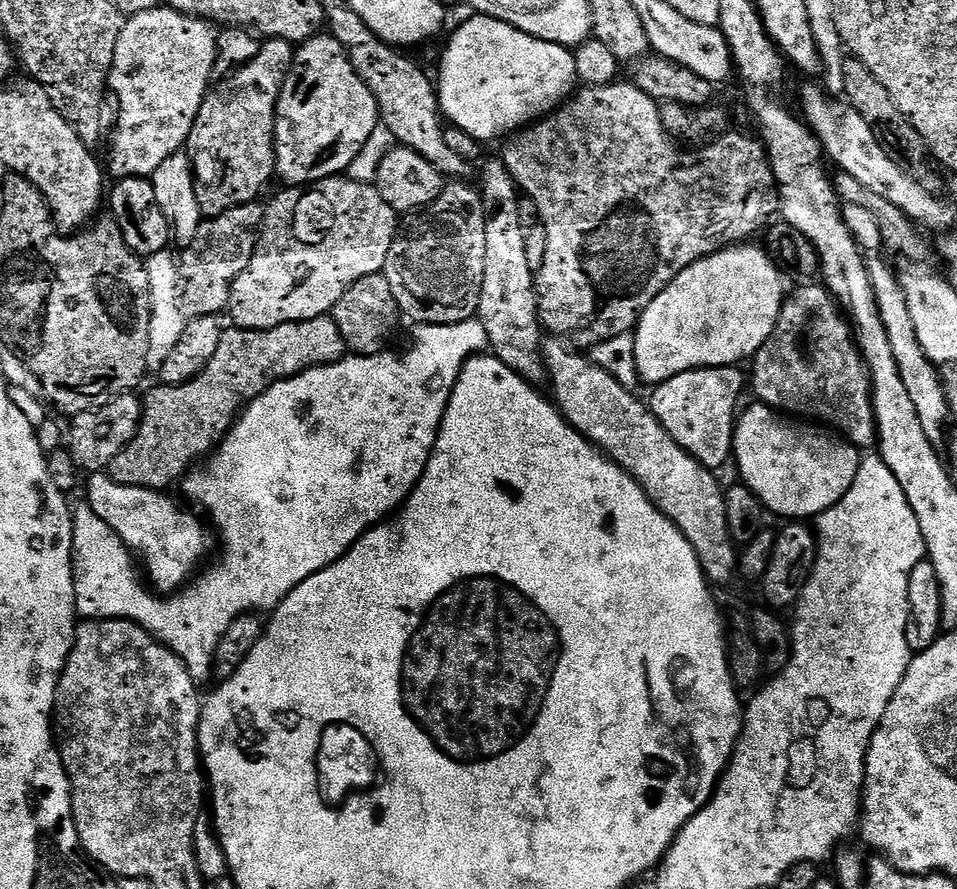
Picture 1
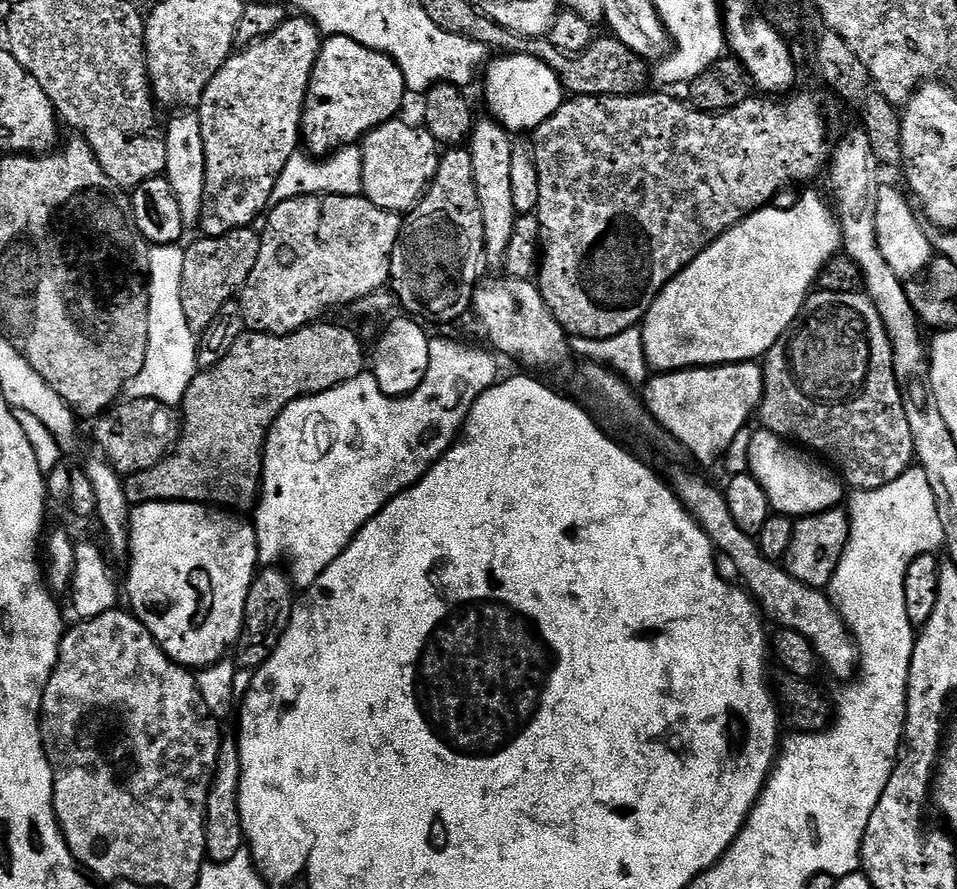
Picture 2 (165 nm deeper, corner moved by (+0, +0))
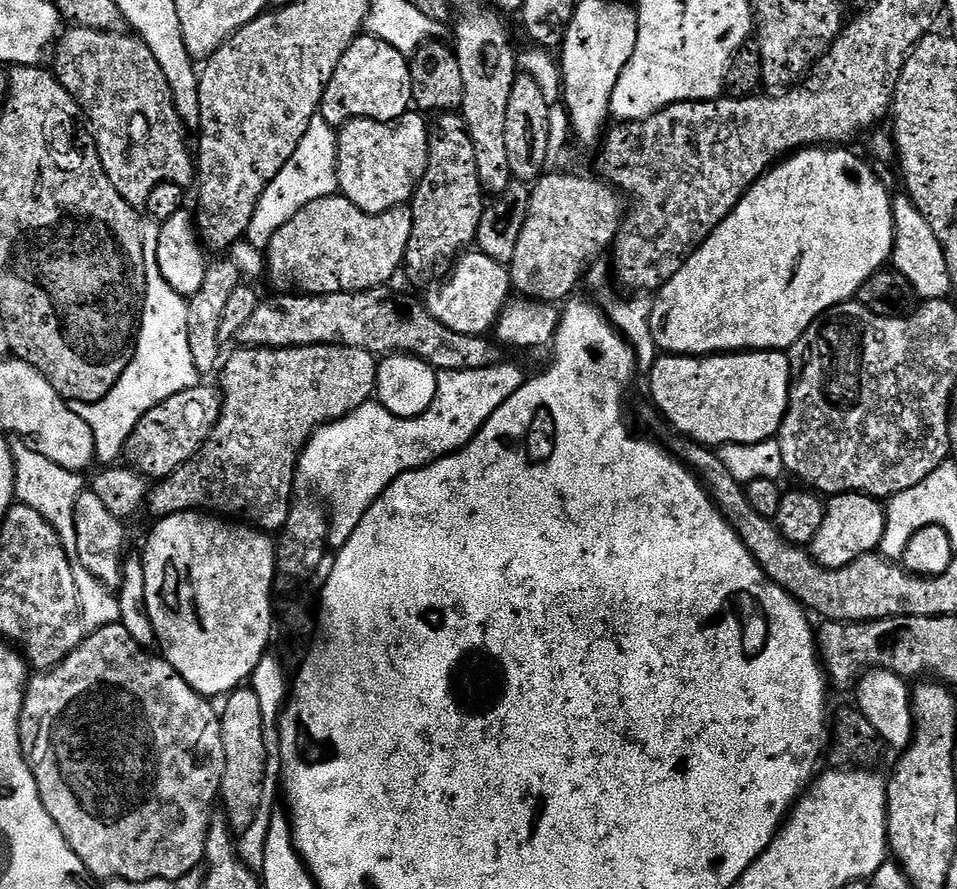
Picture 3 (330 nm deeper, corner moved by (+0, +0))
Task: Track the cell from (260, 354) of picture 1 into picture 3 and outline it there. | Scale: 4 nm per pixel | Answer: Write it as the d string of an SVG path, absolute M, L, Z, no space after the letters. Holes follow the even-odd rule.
M315 344L314 346L302 346L301 348L249 348L247 346L237 347L237 352L232 357L223 361L219 369L220 384L218 391L222 397L220 402L220 417L214 426L214 430L208 435L206 443L197 450L192 457L178 470L174 470L163 480L157 480L151 485L146 501L147 511L153 512L153 517L173 516L179 512L195 512L207 510L212 514L219 514L224 518L231 518L236 522L243 522L249 526L255 526L269 534L279 533L281 526L286 522L288 511L291 510L294 497L292 497L292 483L298 480L298 465L300 453L304 445L312 438L312 433L324 424L330 424L333 420L340 420L343 416L349 416L358 406L369 403L376 391L377 357L366 350L347 348L341 344Z

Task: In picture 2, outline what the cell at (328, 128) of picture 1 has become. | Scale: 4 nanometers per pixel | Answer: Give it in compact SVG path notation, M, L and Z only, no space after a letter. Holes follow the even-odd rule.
M327 37L321 43L304 99L304 113L300 119L303 147L313 157L323 158L363 141L378 125L401 115L404 96L402 70L386 53L359 45L353 38Z

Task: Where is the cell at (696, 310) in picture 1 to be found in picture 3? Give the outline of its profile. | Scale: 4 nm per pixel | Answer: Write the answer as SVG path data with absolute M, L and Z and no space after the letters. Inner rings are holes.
M813 146L803 149L798 152L793 152L787 158L780 161L779 164L768 169L759 180L756 181L756 185L750 189L750 191L743 196L738 202L738 206L734 206L734 210L721 224L719 224L715 230L710 234L710 238L706 238L706 242L701 248L696 251L692 257L684 263L682 270L678 270L678 274L674 274L674 278L670 278L670 282L666 282L664 287L659 289L655 293L652 300L652 313L650 314L650 330L654 334L654 342L657 349L663 350L668 354L675 354L677 356L707 356L709 354L735 354L737 352L743 352L745 350L788 350L788 347L799 345L800 335L816 321L817 316L824 315L825 312L830 311L831 308L836 308L840 304L849 303L859 293L861 286L868 281L871 276L876 272L881 271L889 263L892 255L892 201L893 197L888 196L888 188L855 156L852 152L844 152L843 147L836 146Z

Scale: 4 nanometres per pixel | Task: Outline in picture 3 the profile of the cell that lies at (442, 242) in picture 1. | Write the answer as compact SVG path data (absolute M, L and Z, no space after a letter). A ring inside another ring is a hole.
M437 115L428 126L428 165L410 201L412 229L403 262L406 272L408 268L410 275L428 280L444 267L445 271L475 241L485 203L486 193L478 182L474 146L463 115Z

